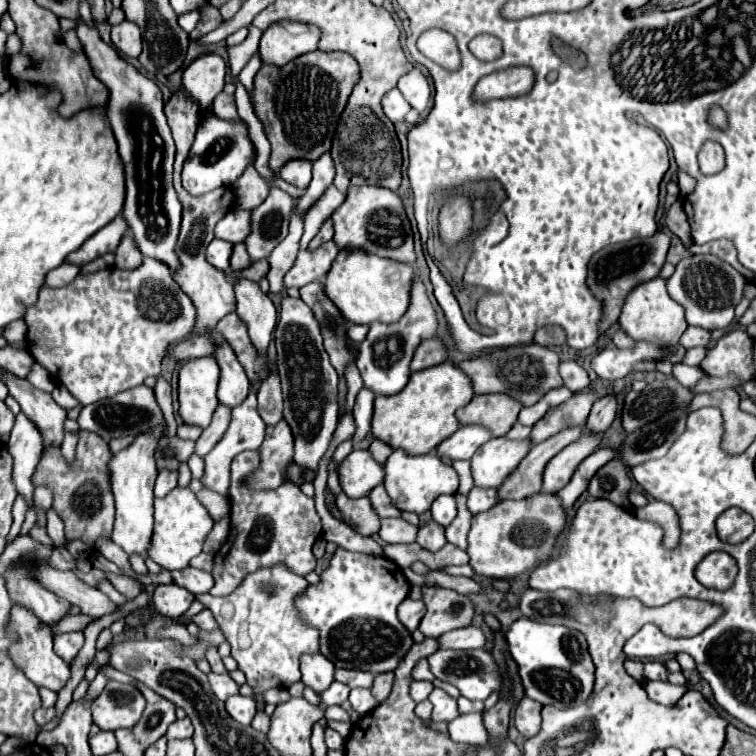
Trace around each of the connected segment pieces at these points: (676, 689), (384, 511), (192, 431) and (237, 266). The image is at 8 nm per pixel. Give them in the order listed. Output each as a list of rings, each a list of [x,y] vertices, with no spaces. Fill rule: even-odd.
[[[662,680],[646,682],[644,688],[654,702],[660,702],[660,704],[666,704],[666,706],[676,704],[688,690],[688,686],[678,686],[678,684],[670,684],[670,682],[662,682]]]
[[[378,484],[378,486],[368,494],[368,498],[370,498],[370,502],[372,502],[372,506],[374,506],[374,510],[376,510],[376,514],[378,514],[380,518],[400,516],[400,514],[402,514],[402,512],[392,504],[392,500],[388,498],[388,494],[386,494],[386,490],[384,490],[384,484]]]
[[[188,424],[178,426],[178,438],[182,438],[182,440],[198,440],[200,434],[202,434],[202,430],[196,426],[188,426]]]
[[[236,244],[234,246],[234,252],[232,252],[232,258],[230,258],[230,266],[234,270],[244,270],[248,268],[248,264],[252,264],[248,252],[246,252],[246,246],[244,244]]]

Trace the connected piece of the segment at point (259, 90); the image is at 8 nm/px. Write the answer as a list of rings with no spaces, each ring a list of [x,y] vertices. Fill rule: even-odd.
[[[320,50],[304,54],[282,68],[268,64],[260,68],[254,78],[252,104],[272,144],[270,168],[274,172],[278,172],[278,168],[292,158],[318,160],[330,150],[332,132],[336,132],[348,96],[360,80],[358,76],[360,68],[350,54]]]

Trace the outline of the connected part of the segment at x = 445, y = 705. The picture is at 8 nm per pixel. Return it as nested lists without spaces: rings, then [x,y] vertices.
[[[434,688],[428,700],[434,704],[434,710],[432,710],[432,720],[434,722],[440,722],[440,720],[450,722],[450,720],[454,720],[458,716],[456,700],[452,696],[448,696],[444,690]]]

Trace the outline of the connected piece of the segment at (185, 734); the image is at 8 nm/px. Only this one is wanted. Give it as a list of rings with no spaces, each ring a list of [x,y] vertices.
[[[182,718],[182,720],[176,720],[168,726],[168,732],[166,732],[166,738],[172,740],[172,738],[190,738],[194,732],[192,728],[192,722],[188,718]]]

